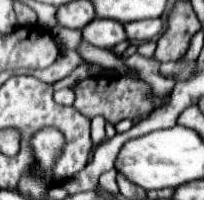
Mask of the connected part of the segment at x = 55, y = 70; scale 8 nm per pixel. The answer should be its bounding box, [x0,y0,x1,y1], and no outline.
[26,50,84,84]

